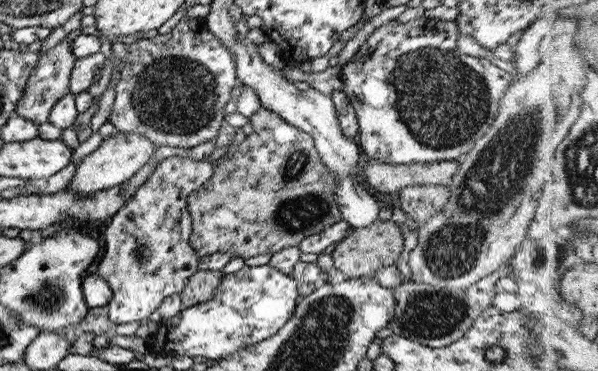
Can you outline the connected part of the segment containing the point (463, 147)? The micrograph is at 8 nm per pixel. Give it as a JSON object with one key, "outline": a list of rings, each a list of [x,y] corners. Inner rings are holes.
{"outline":[[[418,18],[405,22],[405,24],[397,24],[394,20],[385,22],[379,28],[375,28],[369,34],[369,38],[365,40],[365,44],[361,44],[357,48],[354,56],[341,67],[342,91],[346,94],[350,105],[353,107],[358,125],[358,135],[356,137],[357,145],[364,158],[377,159],[385,164],[406,165],[413,163],[436,163],[439,161],[459,160],[462,155],[469,152],[469,149],[475,144],[475,141],[487,132],[490,128],[495,116],[498,112],[498,102],[502,97],[503,91],[509,86],[513,80],[513,76],[507,74],[497,66],[493,66],[490,59],[475,58],[475,56],[465,56],[457,50],[458,30],[456,22],[443,20],[425,20]]]}

